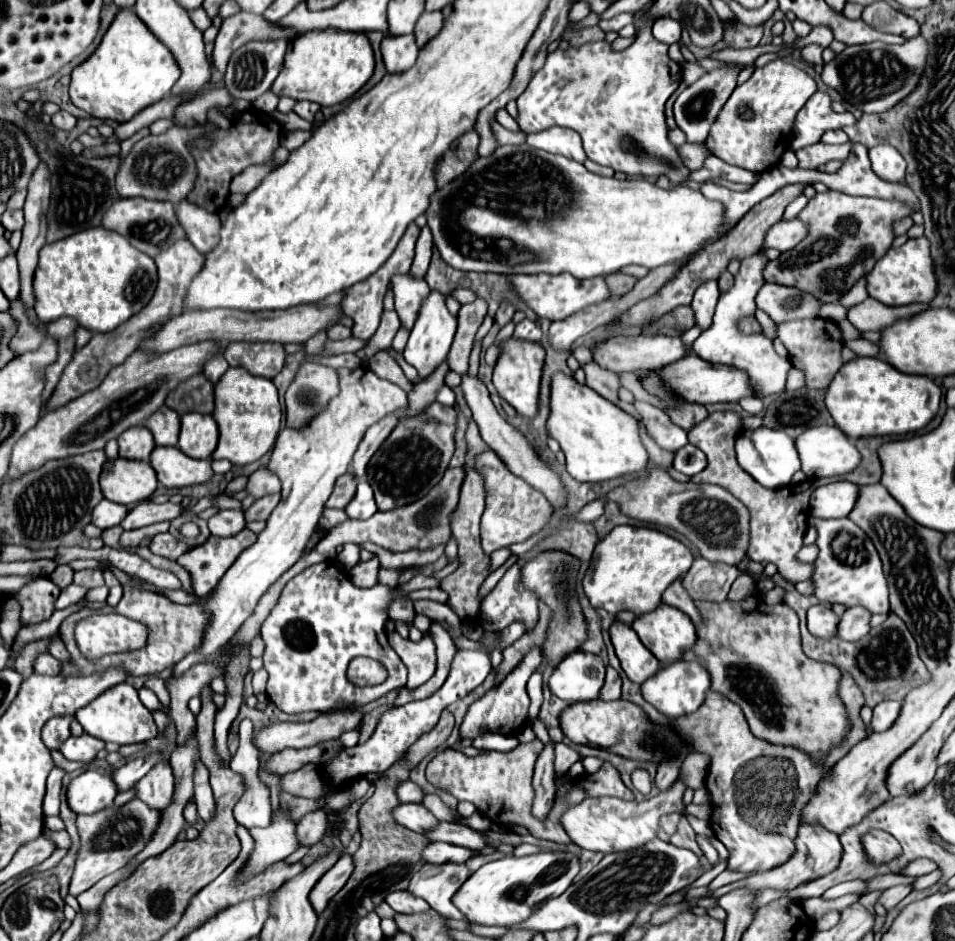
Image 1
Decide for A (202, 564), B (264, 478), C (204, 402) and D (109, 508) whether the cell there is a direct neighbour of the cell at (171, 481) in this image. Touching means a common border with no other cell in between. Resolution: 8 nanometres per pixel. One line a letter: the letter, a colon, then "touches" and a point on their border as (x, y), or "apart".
A: apart
B: apart
C: apart
D: apart

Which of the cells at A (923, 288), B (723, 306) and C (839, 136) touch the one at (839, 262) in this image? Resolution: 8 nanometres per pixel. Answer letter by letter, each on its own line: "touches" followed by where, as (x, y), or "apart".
A: touches (878, 260)
B: touches (763, 270)
C: apart

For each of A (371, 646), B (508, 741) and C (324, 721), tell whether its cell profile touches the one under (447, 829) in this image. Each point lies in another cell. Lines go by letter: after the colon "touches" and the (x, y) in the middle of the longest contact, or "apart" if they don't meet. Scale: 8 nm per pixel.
A: apart
B: apart
C: apart

